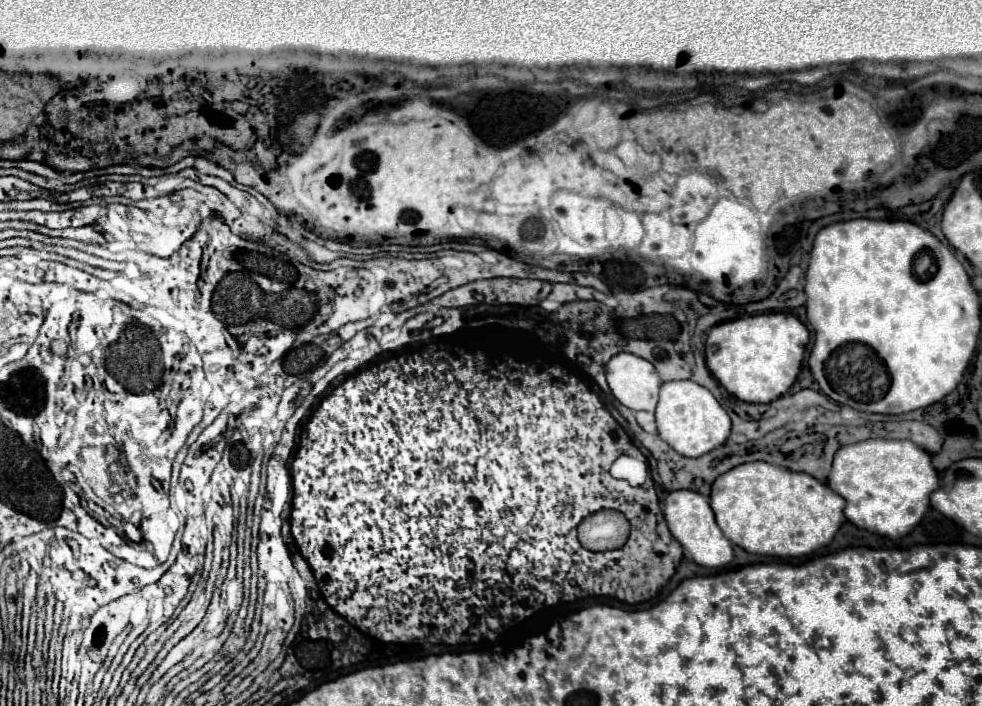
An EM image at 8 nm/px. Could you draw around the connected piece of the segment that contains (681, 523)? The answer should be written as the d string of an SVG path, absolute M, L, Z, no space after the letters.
M674 490L666 496L666 500L662 504L662 514L666 518L666 524L672 532L672 536L682 544L686 558L690 558L696 564L706 566L706 568L722 568L732 560L732 556L734 556L732 544L718 528L710 502L702 494L692 492L692 490Z

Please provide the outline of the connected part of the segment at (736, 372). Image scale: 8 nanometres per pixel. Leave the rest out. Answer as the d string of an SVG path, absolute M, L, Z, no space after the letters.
M786 312L758 314L716 324L706 338L706 362L714 378L738 400L768 404L790 390L802 366L808 328Z

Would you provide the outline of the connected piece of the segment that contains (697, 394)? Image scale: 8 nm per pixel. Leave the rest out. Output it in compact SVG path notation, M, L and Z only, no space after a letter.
M672 380L664 382L660 390L660 400L656 406L658 434L682 456L702 456L714 448L720 448L730 434L730 416L718 404L718 400L704 386L692 380Z

